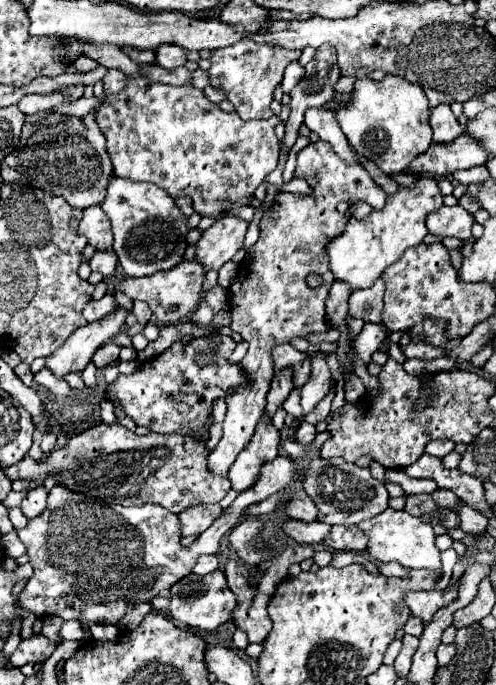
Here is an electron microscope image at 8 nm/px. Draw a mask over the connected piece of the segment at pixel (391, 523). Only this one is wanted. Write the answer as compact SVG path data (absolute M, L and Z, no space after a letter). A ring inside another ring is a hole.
M386 508L382 514L374 516L372 520L358 524L358 528L362 532L366 532L366 536L368 536L366 552L378 562L394 560L406 568L428 568L428 570L436 570L442 566L440 550L434 544L436 534L434 534L432 526L424 524L416 516L410 516L408 512L396 512L392 508Z

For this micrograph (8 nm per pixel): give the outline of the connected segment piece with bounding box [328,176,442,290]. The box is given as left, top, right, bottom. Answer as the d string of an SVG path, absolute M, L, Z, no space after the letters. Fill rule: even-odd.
M418 176L414 186L400 186L394 196L386 198L382 210L372 210L368 220L350 218L346 230L328 244L330 270L338 280L348 282L352 290L370 288L370 284L380 278L384 268L394 264L406 252L406 248L422 242L422 238L428 234L426 216L430 212L436 212L440 206L442 194L434 178Z

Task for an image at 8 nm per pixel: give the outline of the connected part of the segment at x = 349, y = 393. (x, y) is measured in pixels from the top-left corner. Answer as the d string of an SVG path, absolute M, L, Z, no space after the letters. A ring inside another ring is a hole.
M351 374L344 385L345 400L347 402L358 402L366 395L366 388L358 376Z

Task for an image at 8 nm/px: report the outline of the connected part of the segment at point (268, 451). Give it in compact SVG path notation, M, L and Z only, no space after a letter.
M260 420L252 440L238 454L236 462L232 464L232 468L228 472L232 490L244 492L246 488L254 486L260 466L278 456L278 446L280 446L278 430L272 426L270 420Z

